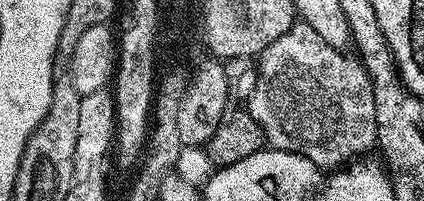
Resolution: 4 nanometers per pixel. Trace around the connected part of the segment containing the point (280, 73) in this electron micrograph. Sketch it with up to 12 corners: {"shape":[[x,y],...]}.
{"shape":[[297,21],[246,106],[271,150],[339,169],[376,147],[372,78]]}

